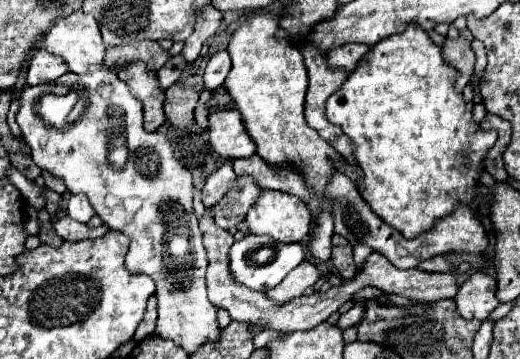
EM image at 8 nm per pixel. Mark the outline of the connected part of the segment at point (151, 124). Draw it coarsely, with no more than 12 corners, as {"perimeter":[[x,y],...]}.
{"perimeter":[[143,62],[119,72],[143,102],[145,130],[165,122],[163,90]]}

